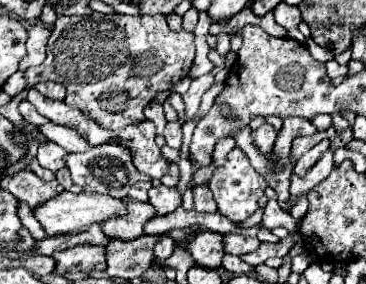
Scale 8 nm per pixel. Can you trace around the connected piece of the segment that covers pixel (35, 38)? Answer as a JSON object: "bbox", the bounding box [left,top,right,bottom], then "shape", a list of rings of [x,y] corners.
{"bbox":[20,25,50,71],"shape":[[[32,25],[32,29],[28,29],[28,55],[20,61],[20,69],[26,71],[32,65],[40,65],[44,59],[44,51],[46,51],[46,41],[50,37],[50,29],[42,27],[42,25]]]}

